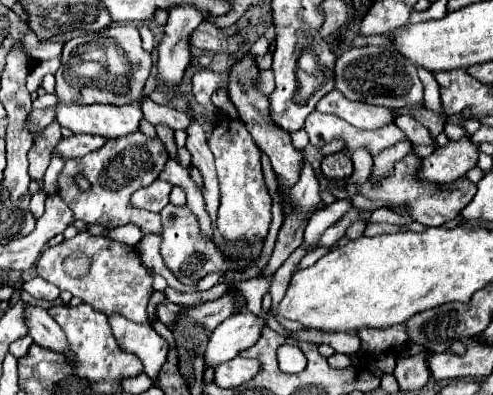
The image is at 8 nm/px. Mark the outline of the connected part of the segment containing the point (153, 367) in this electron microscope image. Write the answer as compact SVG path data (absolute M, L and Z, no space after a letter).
M112 315L110 325L112 325L114 337L122 351L126 351L126 353L146 351L146 355L142 355L140 361L144 363L146 375L151 379L156 379L160 373L160 367L164 365L162 351L170 349L168 341L164 337L160 337L152 327L130 323L128 319L122 319L120 315Z

